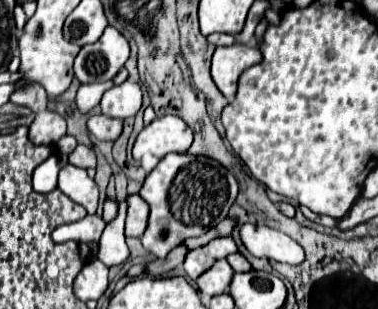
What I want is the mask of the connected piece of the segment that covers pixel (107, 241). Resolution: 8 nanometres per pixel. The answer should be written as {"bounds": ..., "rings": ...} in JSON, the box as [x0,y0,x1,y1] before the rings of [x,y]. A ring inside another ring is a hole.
{"bounds":[98,203,126,267],"rings":[[[126,203],[118,205],[118,217],[114,219],[116,223],[106,225],[106,229],[98,241],[98,245],[100,245],[98,259],[108,267],[120,265],[122,261],[126,261],[126,245],[124,245],[124,235],[122,235],[124,215],[126,215]]]}

